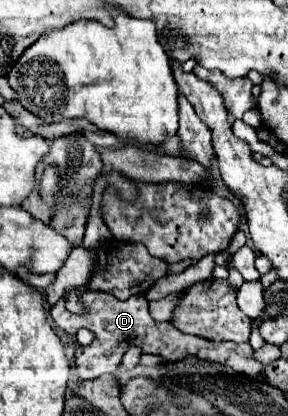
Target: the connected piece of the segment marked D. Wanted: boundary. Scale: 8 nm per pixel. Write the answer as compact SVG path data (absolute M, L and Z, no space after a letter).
M85 291L85 293L81 295L81 301L83 301L83 305L85 305L85 313L71 313L71 311L67 311L67 309L65 309L65 297L61 297L61 299L51 307L51 317L53 317L53 321L55 321L63 331L67 331L69 335L75 335L81 327L85 327L85 329L89 329L89 331L95 333L95 341L93 341L89 347L81 347L81 349L75 351L75 367L77 367L77 375L79 375L81 379L97 379L97 377L101 377L101 375L105 375L105 373L113 373L113 365L117 365L117 363L121 361L121 355L125 353L127 345L137 345L137 347L143 349L143 353L161 355L161 357L173 359L173 361L175 361L175 359L181 359L181 357L185 357L185 355L195 355L195 357L201 357L201 359L217 361L217 363L227 365L227 367L231 367L231 369L235 369L235 371L239 371L239 373L245 373L245 375L249 375L249 377L255 377L255 379L265 381L265 379L261 377L261 373L259 373L259 369L265 367L265 365L253 357L255 353L253 353L253 347L251 347L249 343L207 341L207 339L203 339L203 337L195 337L195 335L185 335L185 333L181 333L171 321L165 321L165 323L156 322L151 315L149 315L148 300L143 295L133 295L133 297L129 297L127 301L121 301L121 299L113 297L111 293L99 293L99 295L97 295L97 293L93 293L93 291L89 291L89 293Z

